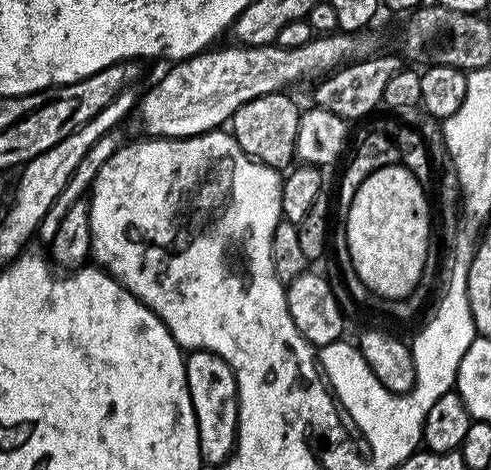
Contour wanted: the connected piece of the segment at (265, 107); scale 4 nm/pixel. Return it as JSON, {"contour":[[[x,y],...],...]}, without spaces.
{"contour":[[[279,92],[248,100],[248,104],[241,106],[228,123],[236,144],[248,157],[268,164],[279,172],[285,171],[295,161],[296,132],[300,132],[302,119],[300,106],[288,95],[289,93]]]}

